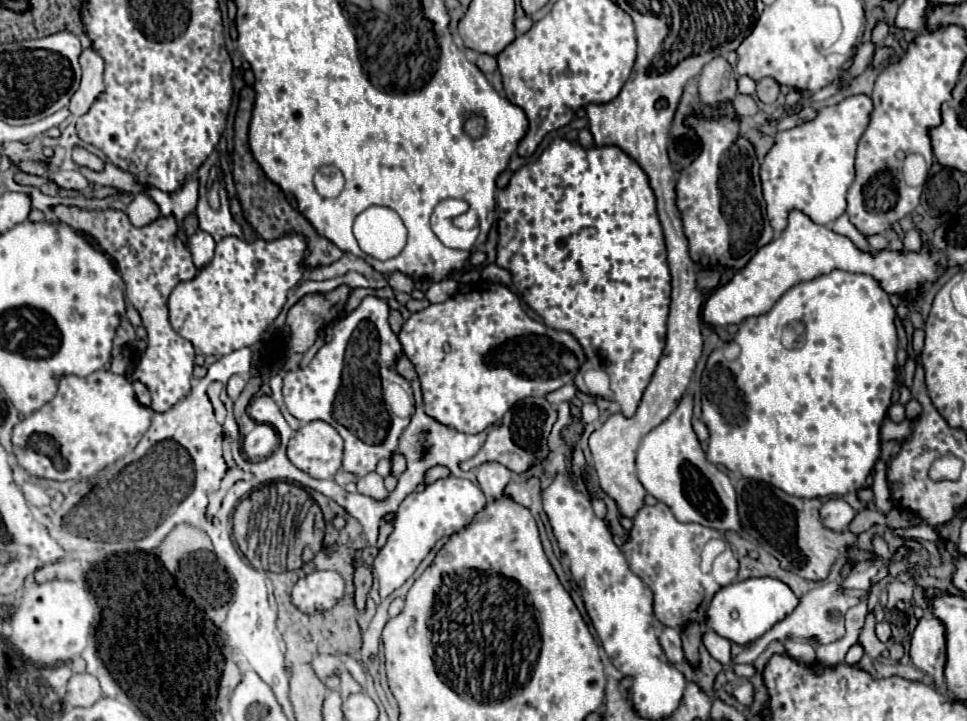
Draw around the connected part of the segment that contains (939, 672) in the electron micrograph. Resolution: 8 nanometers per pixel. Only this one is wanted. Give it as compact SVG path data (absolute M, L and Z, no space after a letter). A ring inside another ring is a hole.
M923 616L911 638L911 662L933 676L935 686L943 686L943 668L947 662L945 626L935 616Z

